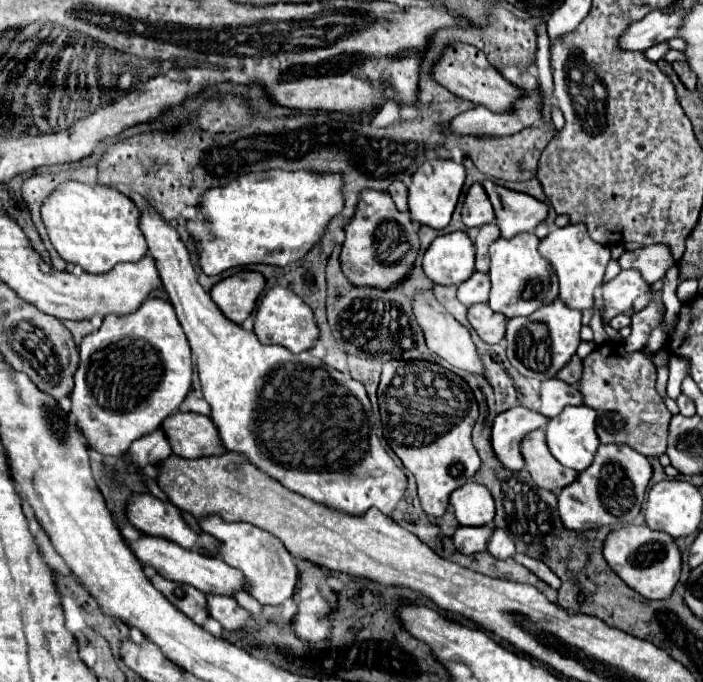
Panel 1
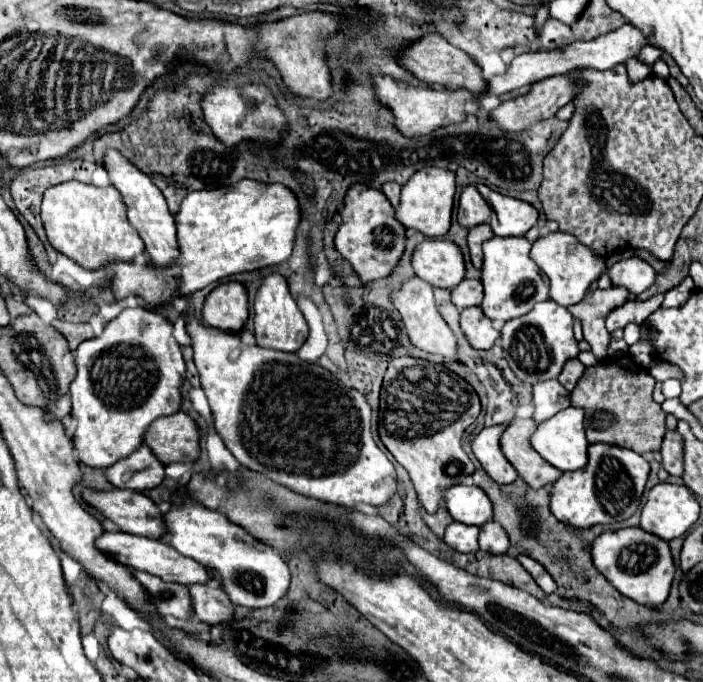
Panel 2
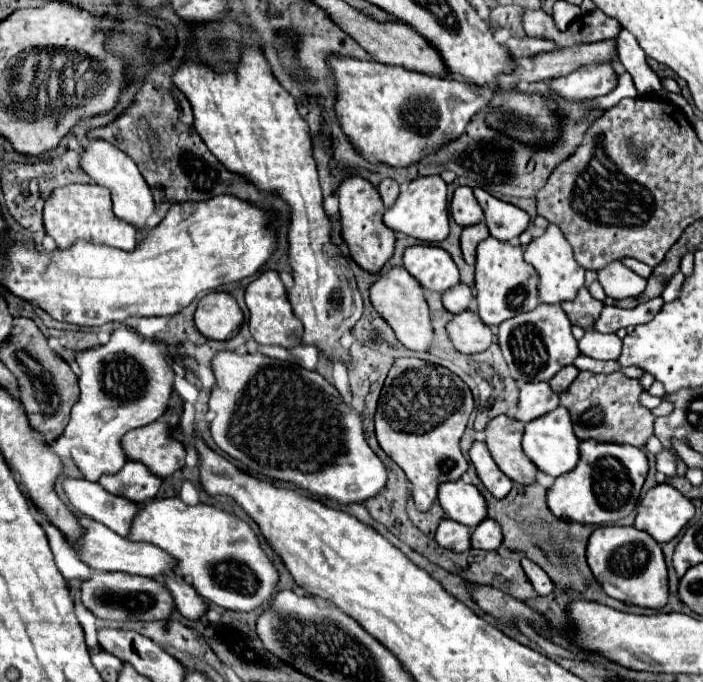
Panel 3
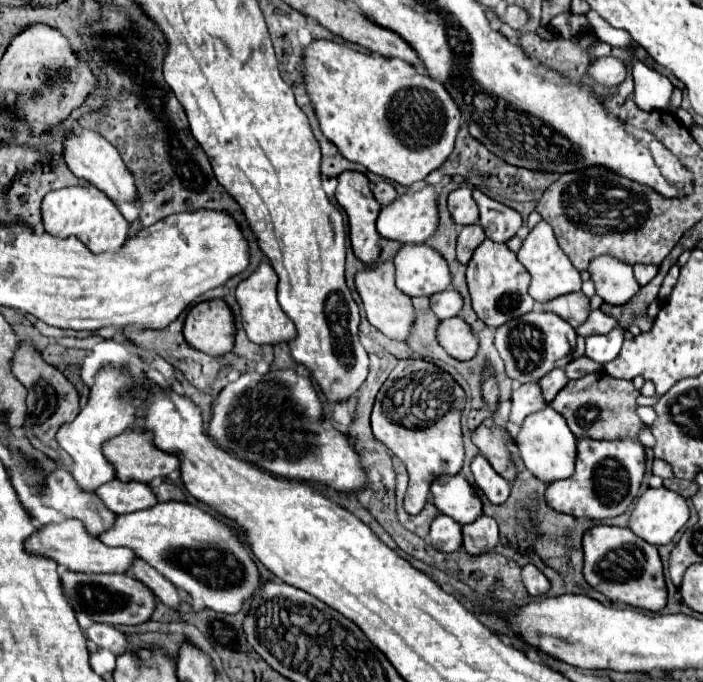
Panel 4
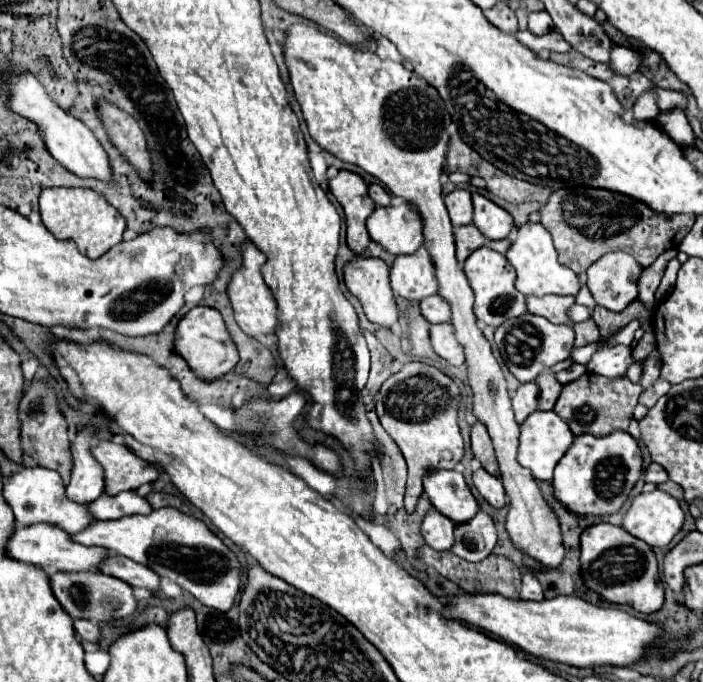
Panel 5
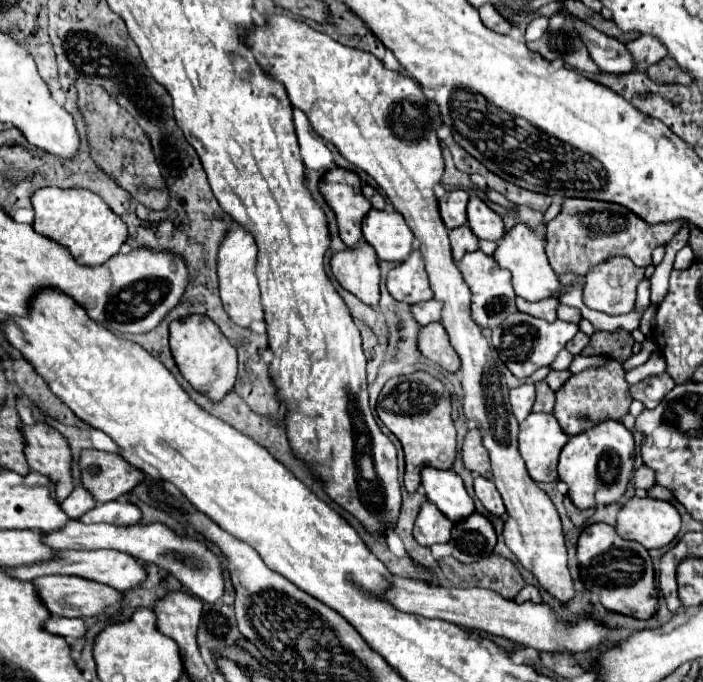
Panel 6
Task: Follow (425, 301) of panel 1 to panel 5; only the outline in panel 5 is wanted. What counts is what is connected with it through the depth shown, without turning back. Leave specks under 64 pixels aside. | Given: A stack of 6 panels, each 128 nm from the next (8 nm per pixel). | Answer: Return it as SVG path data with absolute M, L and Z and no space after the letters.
M358 258L344 266L344 282L360 300L370 322L392 328L400 318L394 292L390 288L390 266L380 258Z

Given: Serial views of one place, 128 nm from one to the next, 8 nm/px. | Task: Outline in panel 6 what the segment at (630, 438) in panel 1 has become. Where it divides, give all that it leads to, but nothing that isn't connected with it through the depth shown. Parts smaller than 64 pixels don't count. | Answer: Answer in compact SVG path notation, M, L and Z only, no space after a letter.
M612 360L612 364L606 364L604 368L590 368L580 374L572 374L570 380L556 392L554 416L558 418L564 432L574 436L598 426L604 420L622 422L624 416L628 414L630 404L632 396L630 396L630 384L624 378L624 368L620 362Z

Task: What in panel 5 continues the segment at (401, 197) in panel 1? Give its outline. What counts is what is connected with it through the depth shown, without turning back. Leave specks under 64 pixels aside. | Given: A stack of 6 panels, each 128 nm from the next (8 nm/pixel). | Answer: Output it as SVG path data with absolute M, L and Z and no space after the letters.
M370 184L368 186L368 194L370 194L370 198L378 204L378 206L388 206L390 204L390 194L380 186L380 184Z

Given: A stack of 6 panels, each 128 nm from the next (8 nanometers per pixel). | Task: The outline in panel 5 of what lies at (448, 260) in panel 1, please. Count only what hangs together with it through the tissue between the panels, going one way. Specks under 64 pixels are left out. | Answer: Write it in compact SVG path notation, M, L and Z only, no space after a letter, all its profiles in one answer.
M418 248L414 254L396 256L390 270L390 286L394 294L408 300L424 300L438 292L436 268L426 248Z

